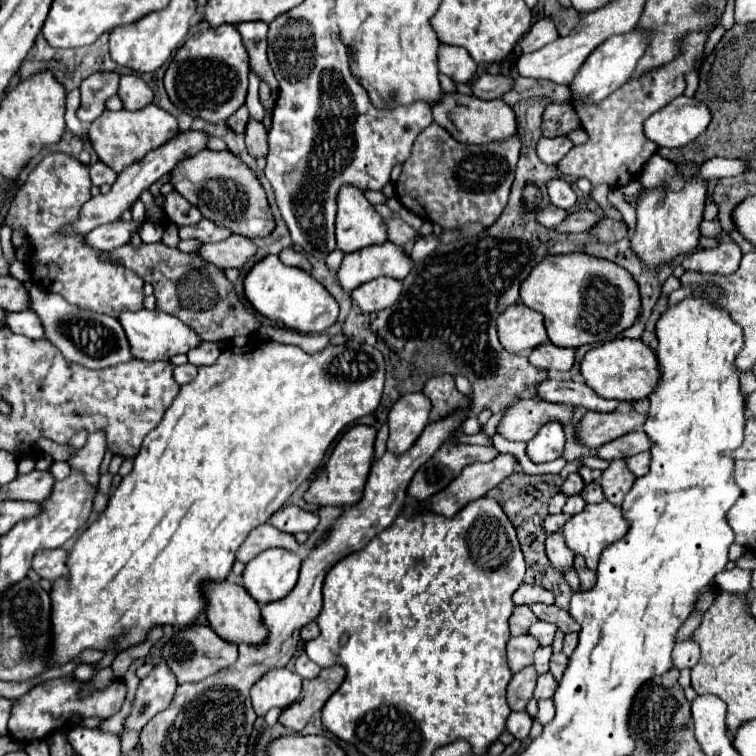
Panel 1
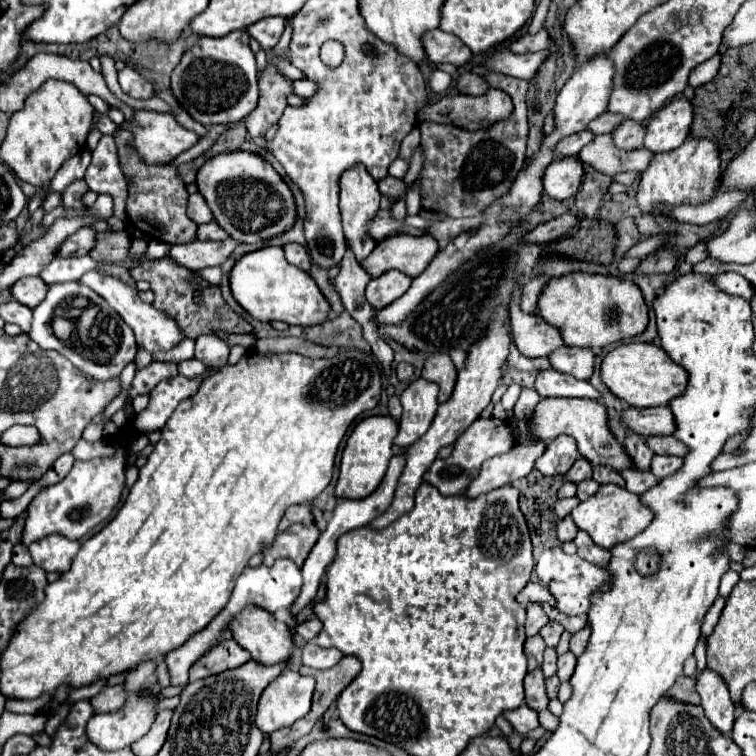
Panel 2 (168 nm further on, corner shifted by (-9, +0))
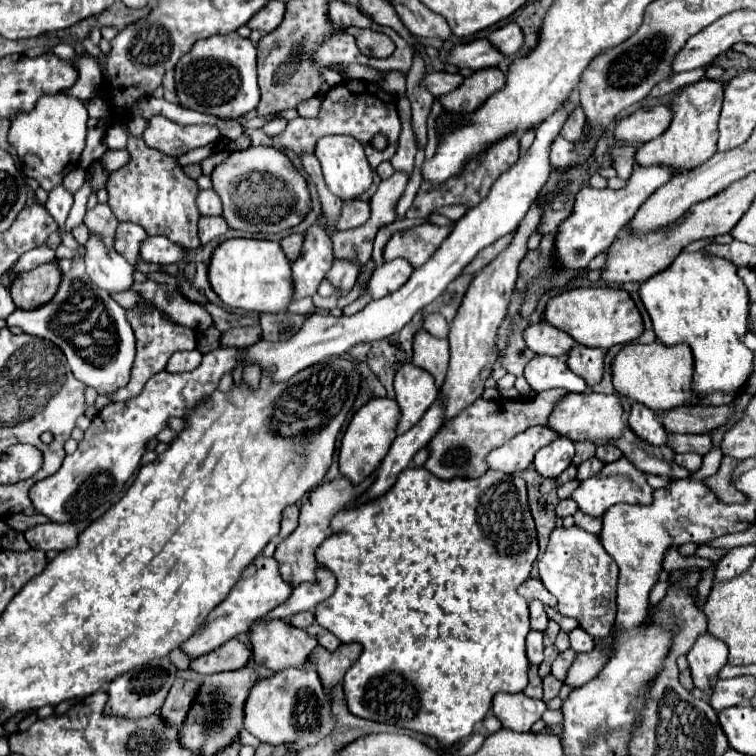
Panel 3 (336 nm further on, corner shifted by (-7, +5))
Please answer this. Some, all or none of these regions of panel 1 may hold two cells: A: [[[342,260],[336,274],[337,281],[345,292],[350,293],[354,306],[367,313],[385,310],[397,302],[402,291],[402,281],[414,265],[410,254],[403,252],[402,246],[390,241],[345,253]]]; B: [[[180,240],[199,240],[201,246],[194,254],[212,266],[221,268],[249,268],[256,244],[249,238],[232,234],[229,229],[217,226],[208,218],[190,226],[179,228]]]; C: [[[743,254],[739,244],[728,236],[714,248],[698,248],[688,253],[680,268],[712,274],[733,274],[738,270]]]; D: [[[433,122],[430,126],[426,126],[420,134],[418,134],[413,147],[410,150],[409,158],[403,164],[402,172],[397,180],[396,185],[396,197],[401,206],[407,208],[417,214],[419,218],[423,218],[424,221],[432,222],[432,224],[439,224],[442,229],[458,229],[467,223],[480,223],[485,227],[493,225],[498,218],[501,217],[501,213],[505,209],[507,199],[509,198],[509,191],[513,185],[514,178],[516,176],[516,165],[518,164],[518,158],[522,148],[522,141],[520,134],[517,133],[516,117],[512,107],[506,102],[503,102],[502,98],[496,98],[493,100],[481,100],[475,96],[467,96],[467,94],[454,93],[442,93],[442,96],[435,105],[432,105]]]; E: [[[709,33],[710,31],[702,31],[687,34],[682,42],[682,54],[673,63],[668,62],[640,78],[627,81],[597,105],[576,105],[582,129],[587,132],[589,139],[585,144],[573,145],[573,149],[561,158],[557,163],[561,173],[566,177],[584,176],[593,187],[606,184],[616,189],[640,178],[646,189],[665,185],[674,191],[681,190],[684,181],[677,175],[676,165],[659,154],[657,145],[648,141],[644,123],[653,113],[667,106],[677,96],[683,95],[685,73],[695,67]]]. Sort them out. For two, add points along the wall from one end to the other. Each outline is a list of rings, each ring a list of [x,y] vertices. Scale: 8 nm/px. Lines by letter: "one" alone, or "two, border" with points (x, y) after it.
A: two, border (401, 281), (386, 275), (378, 275), (349, 292)
B: two, border (232, 234), (220, 241), (203, 243)
C: one
D: two, border (433, 121), (464, 143), (499, 140), (516, 133)
E: two, border (657, 151), (643, 164), (640, 178)

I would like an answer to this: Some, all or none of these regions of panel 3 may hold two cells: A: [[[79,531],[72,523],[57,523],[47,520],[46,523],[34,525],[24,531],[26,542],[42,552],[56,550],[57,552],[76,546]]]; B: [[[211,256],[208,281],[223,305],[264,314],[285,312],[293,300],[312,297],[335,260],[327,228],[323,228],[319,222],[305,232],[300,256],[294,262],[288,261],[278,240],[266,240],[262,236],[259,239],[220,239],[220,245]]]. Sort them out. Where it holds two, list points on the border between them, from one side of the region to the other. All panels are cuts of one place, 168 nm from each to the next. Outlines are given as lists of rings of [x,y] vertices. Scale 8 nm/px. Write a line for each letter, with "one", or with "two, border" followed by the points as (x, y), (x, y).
A: one
B: two, border (291, 262), (292, 281), (293, 299)

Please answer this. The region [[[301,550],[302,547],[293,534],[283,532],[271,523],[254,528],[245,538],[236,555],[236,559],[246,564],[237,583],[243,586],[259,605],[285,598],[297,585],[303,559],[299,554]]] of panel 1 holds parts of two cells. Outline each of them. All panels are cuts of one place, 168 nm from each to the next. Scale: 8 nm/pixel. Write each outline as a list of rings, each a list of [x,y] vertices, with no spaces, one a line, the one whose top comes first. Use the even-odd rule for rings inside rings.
[[[265,523],[251,530],[241,544],[236,559],[247,564],[258,554],[270,548],[281,548],[294,553],[299,553],[302,550],[293,534],[283,532],[271,525],[271,523]]]
[[[270,548],[245,565],[237,583],[259,605],[285,598],[295,588],[303,556],[290,550]]]

